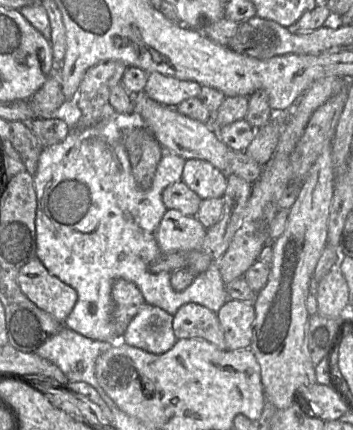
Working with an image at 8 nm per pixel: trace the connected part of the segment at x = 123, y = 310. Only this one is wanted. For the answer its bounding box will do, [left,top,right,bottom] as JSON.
[111,278,145,336]

